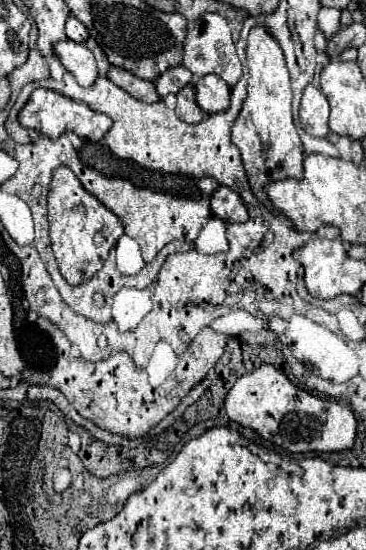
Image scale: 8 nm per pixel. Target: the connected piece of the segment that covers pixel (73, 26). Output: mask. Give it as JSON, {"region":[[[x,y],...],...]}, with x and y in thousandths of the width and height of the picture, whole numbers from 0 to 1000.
{"region":[[[194,29],[194,33],[183,36],[178,55],[183,55],[183,69],[199,73],[199,76],[238,76],[238,69],[243,69],[243,55],[238,55],[232,44],[227,44],[221,36],[210,36],[205,29]]]}

